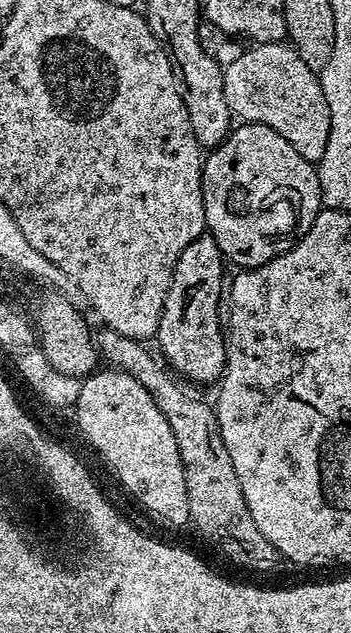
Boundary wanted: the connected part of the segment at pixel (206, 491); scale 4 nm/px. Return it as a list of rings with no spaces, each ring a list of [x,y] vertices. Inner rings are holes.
[[[101,326],[93,332],[93,341],[99,356],[109,366],[130,374],[139,380],[157,403],[162,415],[174,434],[182,459],[183,475],[186,478],[187,502],[190,508],[189,522],[192,527],[228,560],[248,569],[268,571],[280,556],[277,549],[254,524],[246,507],[245,496],[234,472],[234,463],[226,445],[222,443],[220,428],[217,427],[215,408],[190,397],[174,381],[169,368],[146,349],[143,342],[122,336],[108,326]]]

